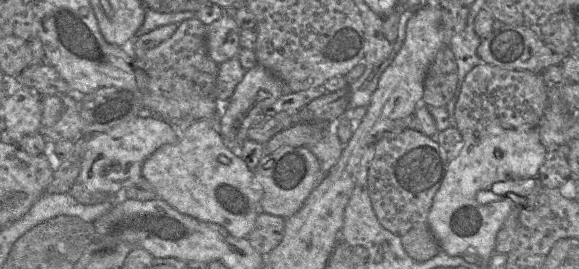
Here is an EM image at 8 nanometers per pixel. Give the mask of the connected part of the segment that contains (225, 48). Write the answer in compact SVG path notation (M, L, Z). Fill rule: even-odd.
M226 16L207 26L208 57L218 65L238 57L240 31L236 20Z

